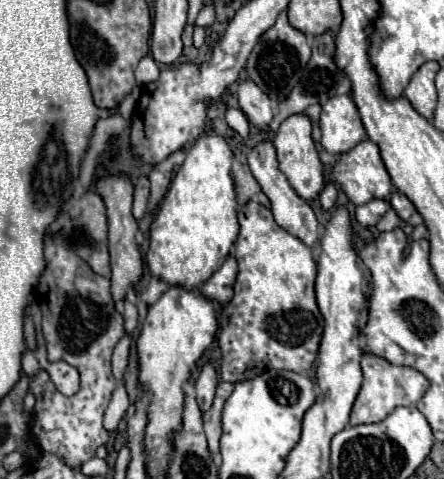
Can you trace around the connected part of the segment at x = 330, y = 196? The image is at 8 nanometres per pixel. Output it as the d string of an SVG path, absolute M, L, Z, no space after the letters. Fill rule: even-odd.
M328 183L328 185L324 187L324 191L320 193L320 203L322 203L322 207L324 207L324 209L332 209L332 207L336 205L336 199L338 199L338 191L336 191L336 187L334 187L332 183Z

